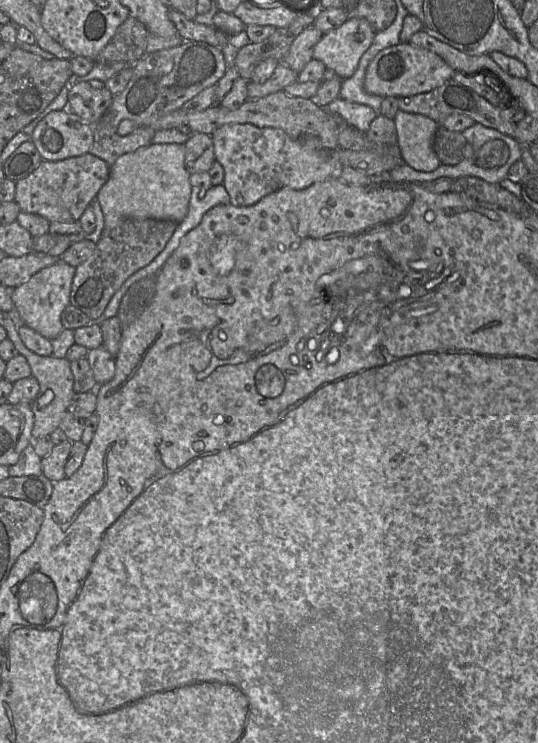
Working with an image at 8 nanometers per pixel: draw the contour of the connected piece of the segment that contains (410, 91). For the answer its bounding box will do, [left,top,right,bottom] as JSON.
[364,42,455,97]

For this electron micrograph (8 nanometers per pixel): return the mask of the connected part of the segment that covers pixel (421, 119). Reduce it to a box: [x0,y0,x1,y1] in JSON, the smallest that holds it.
[394,109,442,171]

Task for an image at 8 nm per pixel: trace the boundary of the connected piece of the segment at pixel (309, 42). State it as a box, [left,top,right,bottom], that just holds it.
[283,24,324,73]

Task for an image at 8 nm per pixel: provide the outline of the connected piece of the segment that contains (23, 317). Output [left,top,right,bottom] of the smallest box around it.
[12,262,75,340]

